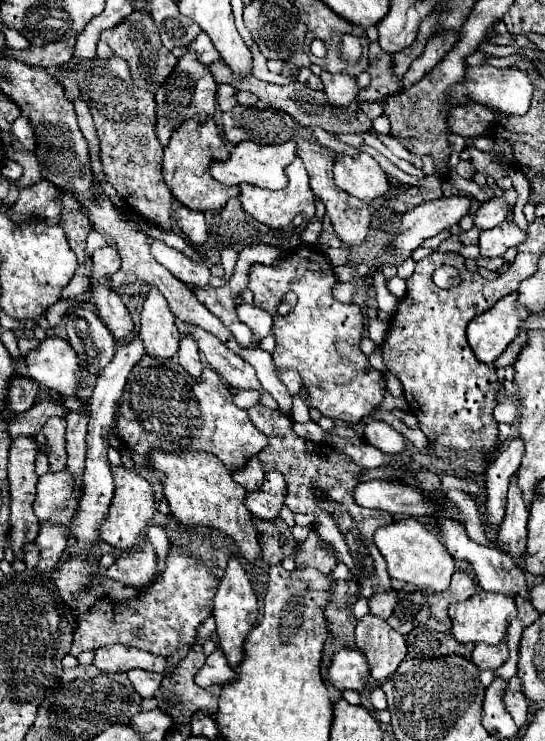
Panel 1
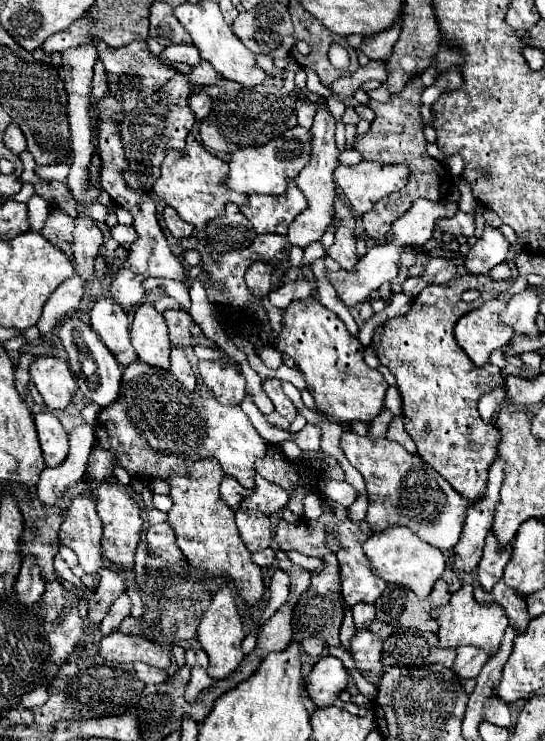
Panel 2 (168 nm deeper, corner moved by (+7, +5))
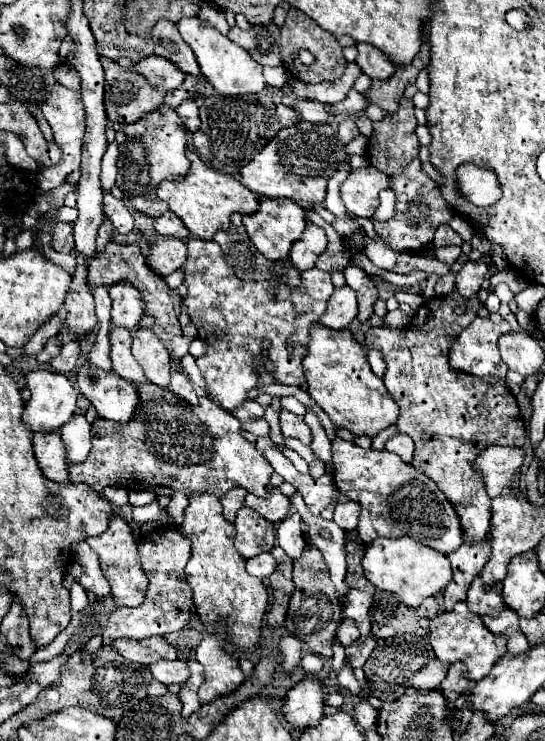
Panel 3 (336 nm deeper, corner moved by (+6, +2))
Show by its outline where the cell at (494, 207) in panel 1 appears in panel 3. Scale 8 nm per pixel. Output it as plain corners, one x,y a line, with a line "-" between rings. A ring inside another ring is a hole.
440,226
434,234
434,246
448,246
448,244
462,244
462,238
450,228
450,226

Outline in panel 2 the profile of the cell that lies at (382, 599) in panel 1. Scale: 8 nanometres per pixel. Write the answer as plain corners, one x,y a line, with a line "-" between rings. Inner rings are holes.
371,603
353,605
353,619
355,619
355,627
363,627
363,623
369,625
375,619
375,605

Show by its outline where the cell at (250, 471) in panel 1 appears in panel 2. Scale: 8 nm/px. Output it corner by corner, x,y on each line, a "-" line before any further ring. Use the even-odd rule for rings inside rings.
225,475
225,477
223,477
223,483
221,483
221,499
223,499
229,507
237,509
239,503
241,503
241,499
247,497
247,495
251,495
251,493
253,493
253,489
241,487
241,483
239,483
235,477
231,477
231,475

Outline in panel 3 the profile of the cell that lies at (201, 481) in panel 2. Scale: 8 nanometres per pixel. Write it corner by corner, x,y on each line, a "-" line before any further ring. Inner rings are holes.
196,494
184,512
182,532
192,540
192,556
186,564
186,580
194,592
194,606
202,624
220,622
226,628
226,640
238,650
252,652
260,644
262,618
268,606
268,590
262,580
252,578
242,558
234,548
234,524
222,518
218,498
210,494

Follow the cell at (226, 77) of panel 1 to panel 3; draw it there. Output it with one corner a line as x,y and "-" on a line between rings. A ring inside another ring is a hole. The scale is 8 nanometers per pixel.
100,58
106,74
106,114
110,122
132,124
162,104
164,92
158,92
148,80
132,70
120,68
114,60

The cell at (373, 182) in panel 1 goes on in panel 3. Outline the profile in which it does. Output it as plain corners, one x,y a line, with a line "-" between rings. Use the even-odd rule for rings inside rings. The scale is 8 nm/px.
374,166
352,170
340,188
346,210
358,218
372,218
380,200
378,192
388,188
388,178

